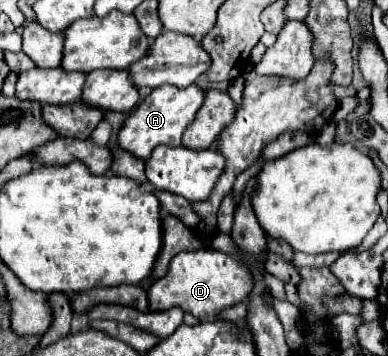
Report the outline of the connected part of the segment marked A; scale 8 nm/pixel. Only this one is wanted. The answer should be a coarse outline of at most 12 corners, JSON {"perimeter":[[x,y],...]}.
{"perimeter":[[198,85],[156,87],[124,121],[118,143],[148,159],[178,147],[204,103]]}

